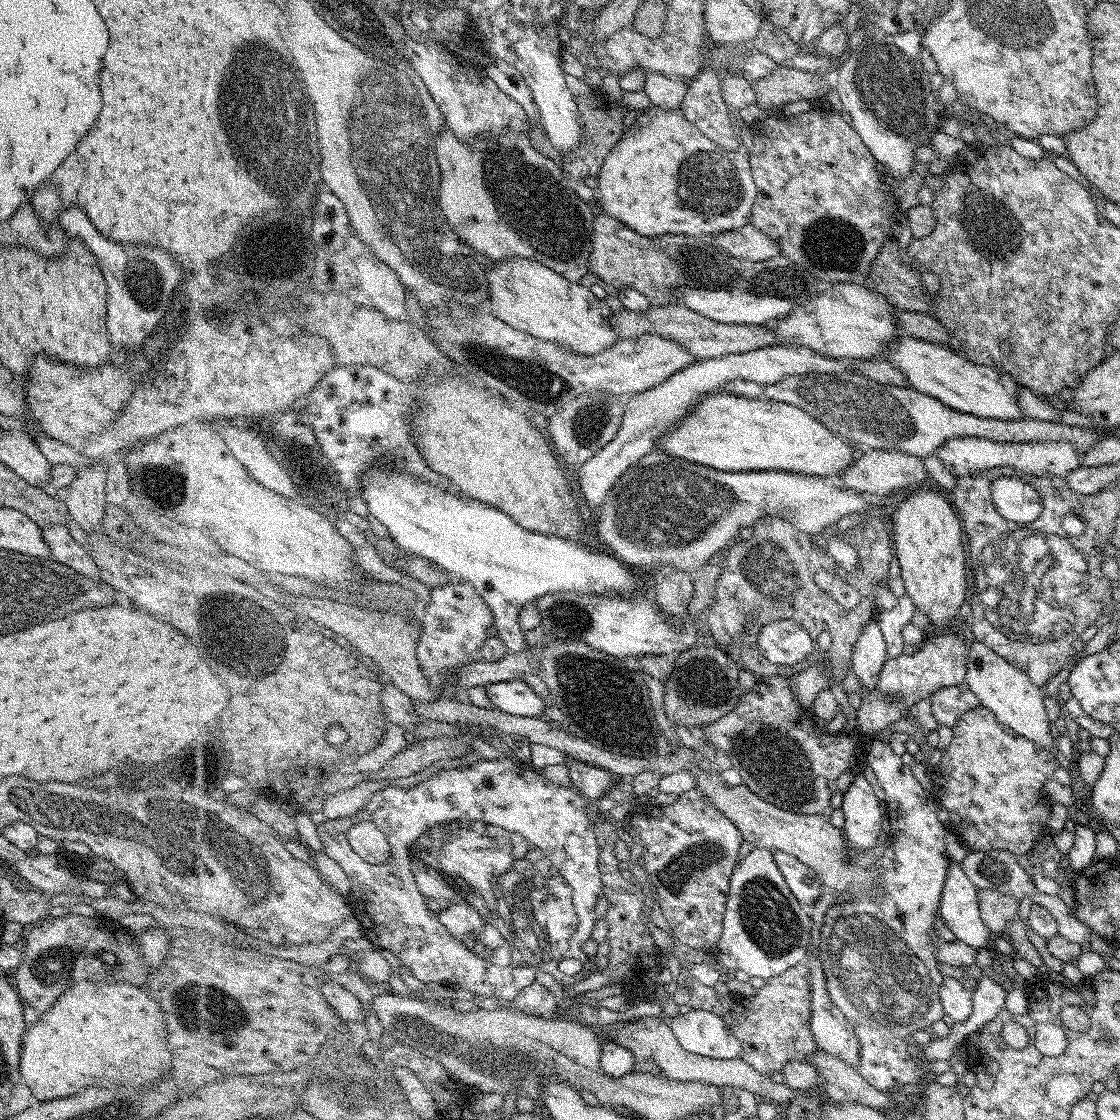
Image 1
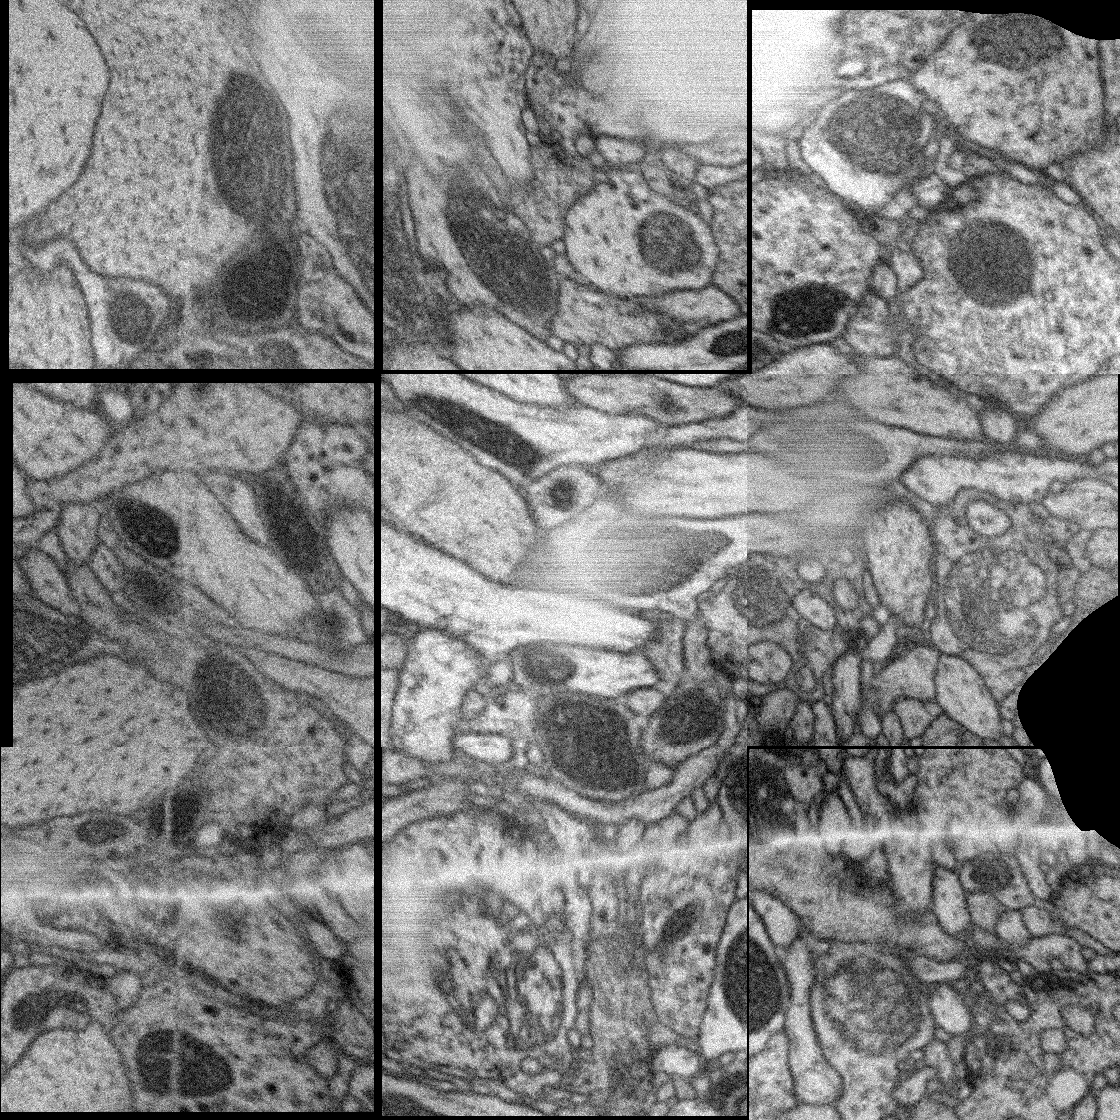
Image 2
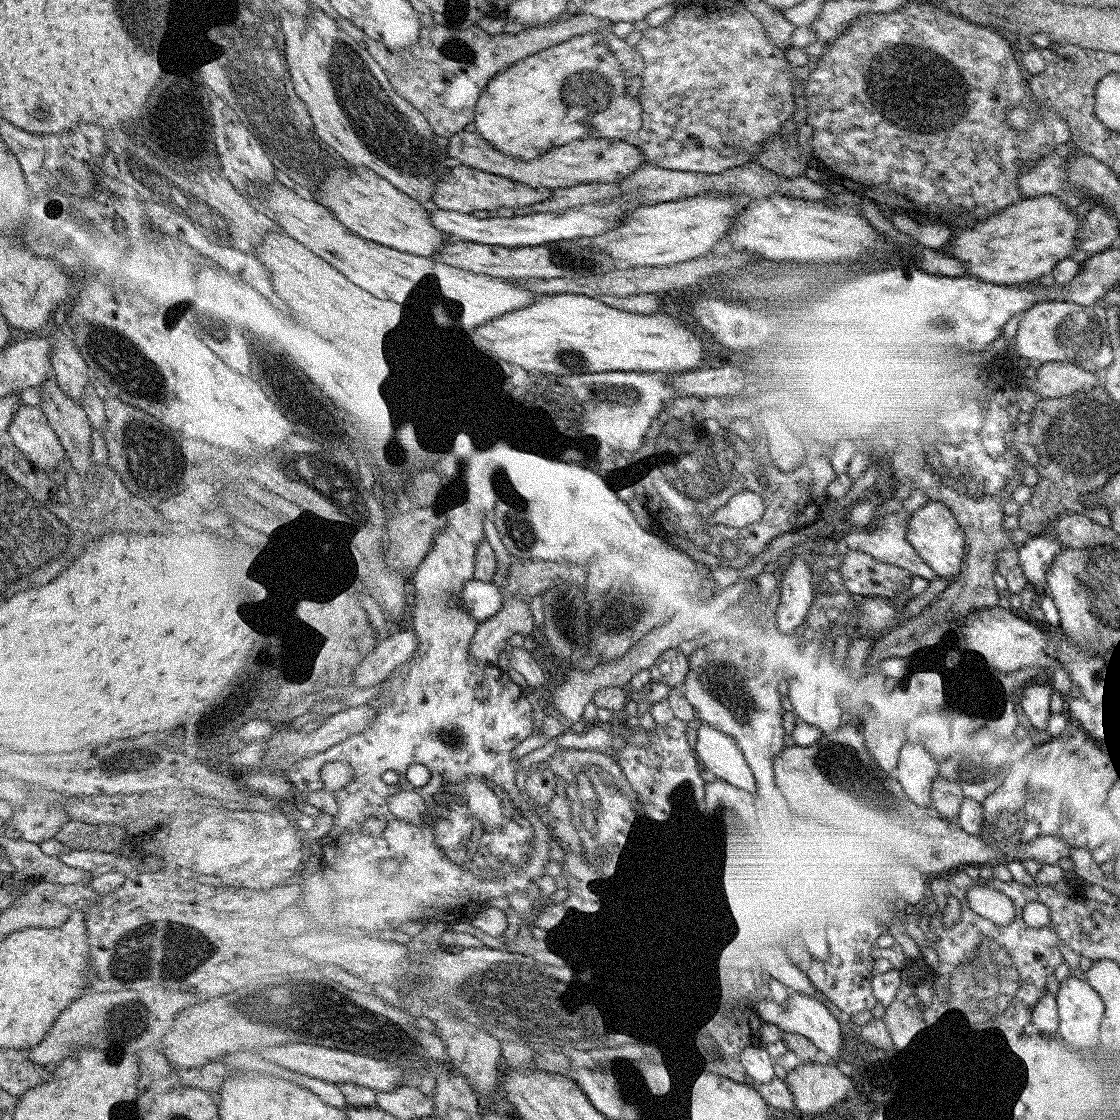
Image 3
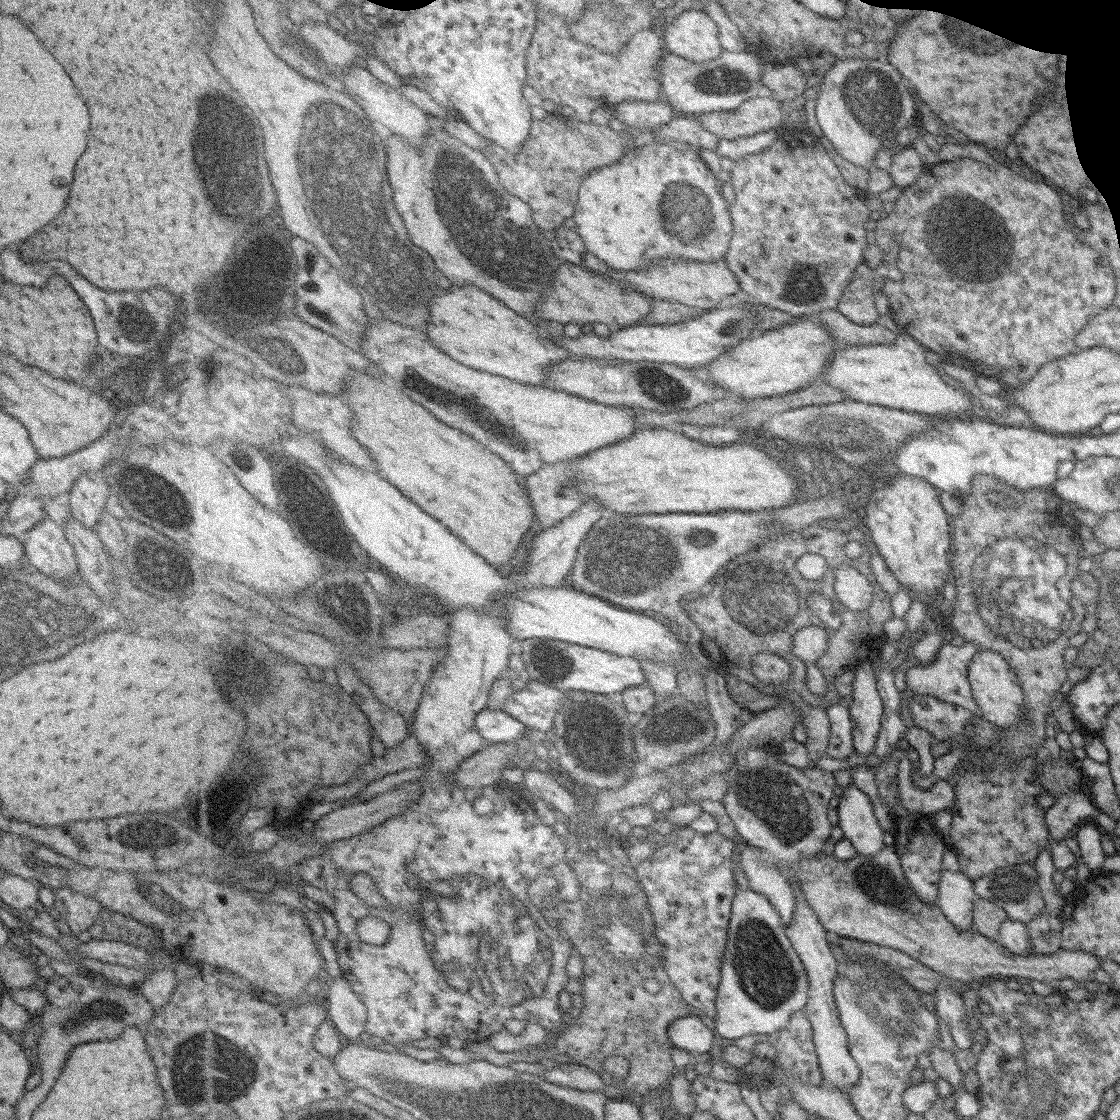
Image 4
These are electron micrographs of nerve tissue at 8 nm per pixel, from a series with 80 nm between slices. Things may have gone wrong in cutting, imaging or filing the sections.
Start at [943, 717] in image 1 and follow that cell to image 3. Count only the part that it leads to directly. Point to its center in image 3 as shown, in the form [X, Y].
[864, 575]

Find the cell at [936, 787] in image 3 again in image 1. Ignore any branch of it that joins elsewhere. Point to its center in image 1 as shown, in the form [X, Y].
[997, 911]

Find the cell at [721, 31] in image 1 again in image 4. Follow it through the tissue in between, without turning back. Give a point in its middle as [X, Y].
[693, 35]

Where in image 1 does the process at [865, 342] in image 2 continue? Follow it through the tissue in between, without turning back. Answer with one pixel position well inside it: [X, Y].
[895, 278]

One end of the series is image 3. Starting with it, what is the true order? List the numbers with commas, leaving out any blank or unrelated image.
3, 4, 2, 1

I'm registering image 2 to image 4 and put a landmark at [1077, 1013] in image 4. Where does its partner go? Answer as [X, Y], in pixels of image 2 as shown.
[1068, 992]

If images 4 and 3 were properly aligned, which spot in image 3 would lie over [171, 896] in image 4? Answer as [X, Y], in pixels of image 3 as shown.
[140, 811]

